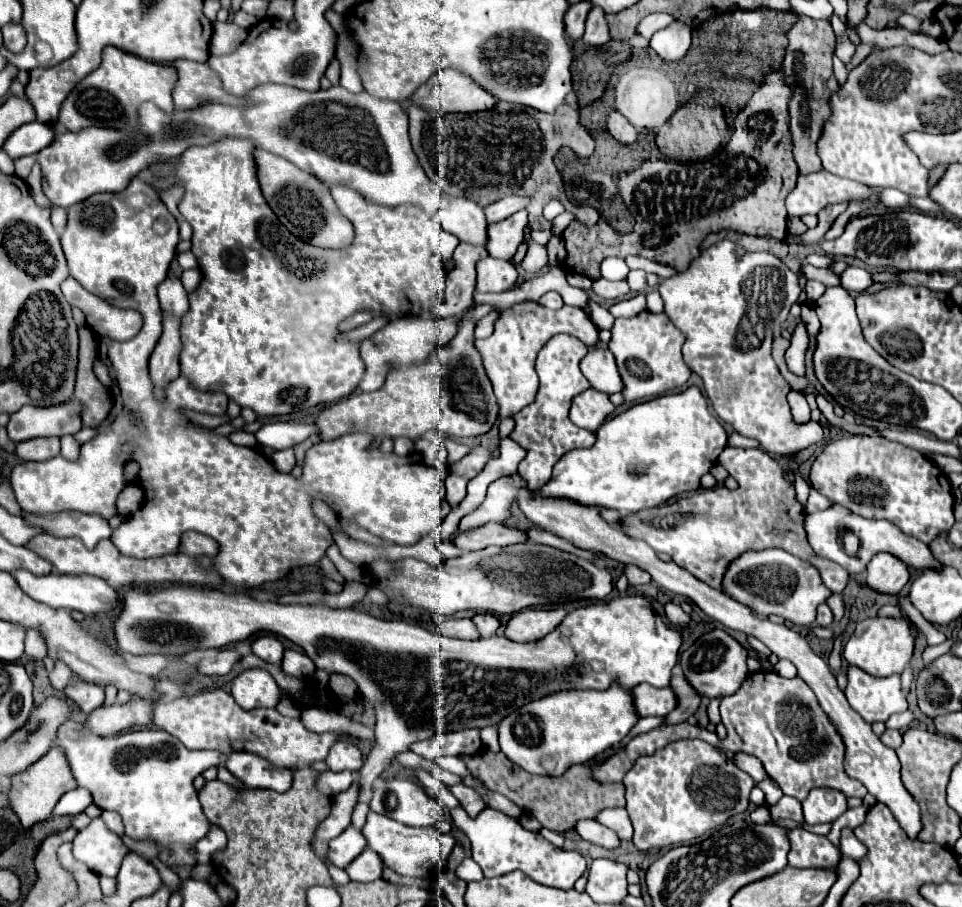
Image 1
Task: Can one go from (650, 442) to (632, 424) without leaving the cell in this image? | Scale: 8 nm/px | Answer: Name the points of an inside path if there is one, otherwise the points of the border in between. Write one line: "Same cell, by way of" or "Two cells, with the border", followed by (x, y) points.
Same cell, by way of (640, 437)

